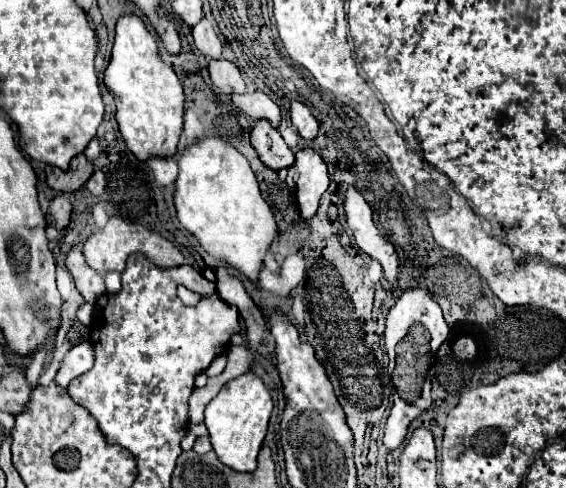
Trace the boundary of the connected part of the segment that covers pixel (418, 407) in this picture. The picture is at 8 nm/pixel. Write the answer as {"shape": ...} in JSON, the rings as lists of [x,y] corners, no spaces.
{"shape":[[[427,375],[420,400],[417,400],[417,404],[414,405],[403,401],[397,393],[394,393],[393,408],[390,411],[389,419],[387,419],[387,425],[385,425],[385,433],[383,433],[383,443],[389,451],[401,447],[401,443],[407,437],[411,421],[415,421],[432,405],[431,388],[431,375]]]}

